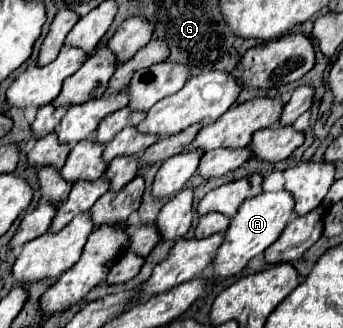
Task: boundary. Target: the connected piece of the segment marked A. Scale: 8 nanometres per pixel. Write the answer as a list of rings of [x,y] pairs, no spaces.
[[[279,190],[279,192],[263,192],[259,196],[253,196],[249,200],[245,200],[237,214],[231,218],[231,224],[223,236],[223,242],[213,258],[211,270],[207,272],[207,280],[211,284],[217,284],[225,278],[231,278],[235,274],[239,274],[251,258],[255,258],[257,254],[263,254],[265,248],[269,248],[279,234],[283,232],[283,228],[295,218],[293,214],[293,196],[287,190]]]

